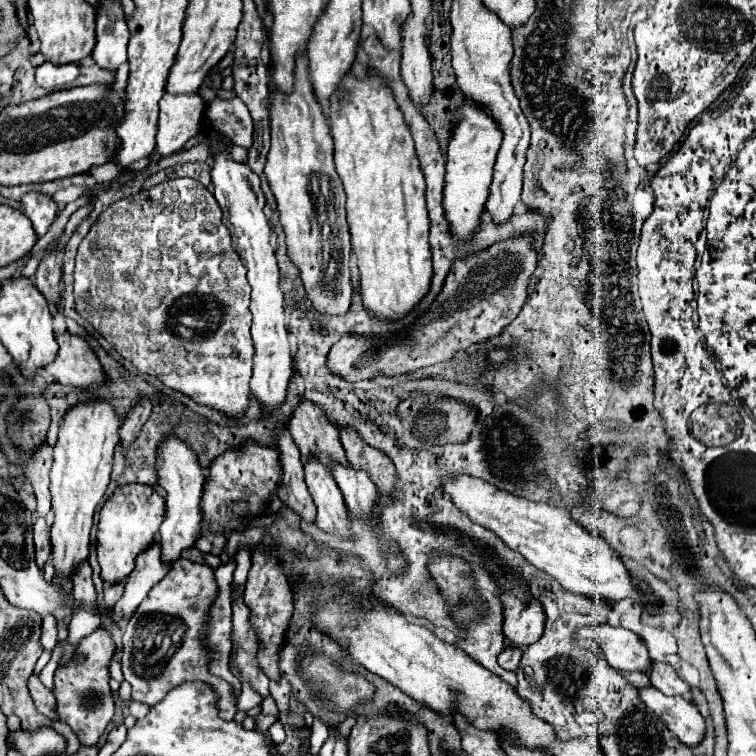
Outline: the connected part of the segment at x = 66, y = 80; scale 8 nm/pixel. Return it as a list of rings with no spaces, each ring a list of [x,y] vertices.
[[[44,62],[42,66],[36,68],[36,84],[42,88],[54,88],[54,86],[68,86],[70,82],[76,80],[80,74],[80,68],[76,64],[66,64],[66,66],[56,66],[50,62]]]

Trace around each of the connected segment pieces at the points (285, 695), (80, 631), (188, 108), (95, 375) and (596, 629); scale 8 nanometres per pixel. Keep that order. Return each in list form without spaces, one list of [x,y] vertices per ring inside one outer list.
[[[280,676],[280,682],[270,682],[270,696],[276,700],[280,712],[288,712],[290,692],[290,682],[284,676]]]
[[[80,610],[80,612],[74,612],[74,618],[70,622],[70,634],[68,634],[68,642],[78,646],[78,642],[88,636],[90,632],[94,632],[94,628],[100,626],[100,620],[98,616],[86,612],[86,610]]]
[[[198,92],[164,94],[160,100],[160,122],[156,136],[158,152],[176,152],[200,132],[204,100]]]
[[[64,332],[56,334],[56,342],[60,346],[58,354],[48,366],[44,366],[54,380],[84,390],[92,390],[96,384],[104,382],[102,364],[84,338]]]
[[[598,624],[580,628],[576,634],[576,644],[590,652],[602,652],[608,664],[616,670],[650,672],[652,668],[652,658],[646,644],[638,638],[638,634],[620,626]]]

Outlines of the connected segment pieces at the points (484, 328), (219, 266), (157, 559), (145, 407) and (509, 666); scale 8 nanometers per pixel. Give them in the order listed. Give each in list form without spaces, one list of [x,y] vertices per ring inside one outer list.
[[[534,234],[500,240],[486,250],[456,260],[432,306],[406,330],[390,338],[344,334],[330,350],[330,370],[350,382],[390,374],[406,374],[418,368],[452,360],[456,352],[484,342],[502,332],[522,310],[538,252],[532,248]]]
[[[172,178],[162,184],[152,186],[150,190],[142,190],[134,196],[120,198],[110,204],[98,220],[92,224],[90,232],[78,246],[76,254],[76,270],[74,270],[74,298],[76,298],[76,312],[90,322],[112,346],[120,352],[122,358],[130,360],[140,372],[160,378],[168,388],[180,390],[182,394],[190,396],[198,404],[206,404],[214,410],[220,410],[226,416],[242,416],[248,408],[248,394],[250,394],[250,374],[252,374],[252,338],[250,338],[250,284],[246,280],[246,268],[240,262],[240,256],[232,248],[232,238],[228,228],[222,224],[222,208],[218,206],[216,198],[194,178]]]
[[[154,542],[150,548],[138,554],[136,568],[126,578],[126,588],[122,598],[114,606],[116,618],[130,616],[138,608],[138,604],[148,596],[148,592],[168,574],[172,566],[162,560],[160,544]]]
[[[138,398],[136,404],[132,406],[132,410],[128,412],[122,428],[120,428],[120,440],[124,440],[124,444],[122,444],[124,450],[128,450],[128,446],[136,440],[134,436],[138,436],[138,430],[144,426],[150,412],[152,412],[150,400],[148,398]]]
[[[510,646],[510,648],[504,648],[498,656],[498,664],[506,670],[516,670],[518,664],[520,664],[520,656],[522,656],[522,648],[516,648],[516,646]]]

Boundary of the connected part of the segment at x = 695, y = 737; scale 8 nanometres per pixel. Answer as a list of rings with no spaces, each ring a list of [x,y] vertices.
[[[642,688],[640,698],[654,714],[666,724],[666,728],[686,746],[694,748],[704,740],[706,724],[698,708],[682,696],[664,696],[658,688]]]

